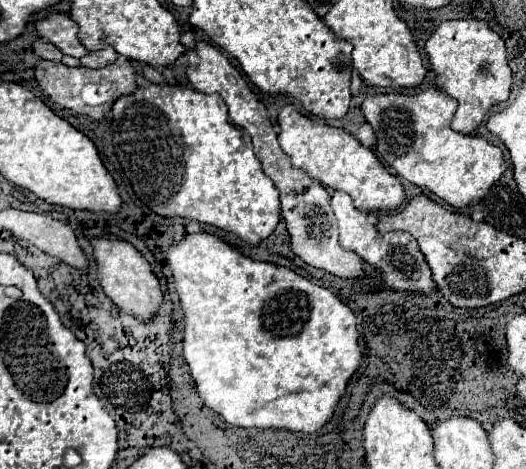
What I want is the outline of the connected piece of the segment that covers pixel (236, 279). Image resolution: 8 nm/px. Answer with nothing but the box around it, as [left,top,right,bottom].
[166,232,360,432]

